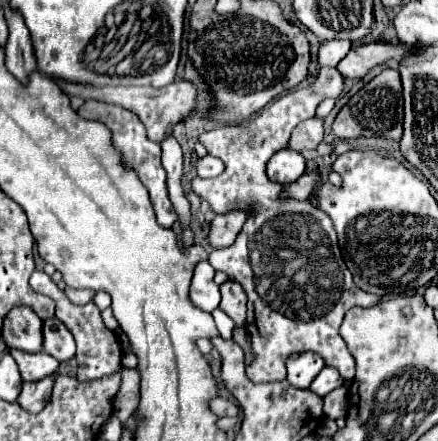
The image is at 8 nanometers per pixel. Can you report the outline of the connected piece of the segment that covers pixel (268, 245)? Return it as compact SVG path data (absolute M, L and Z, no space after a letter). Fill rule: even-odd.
M323 67L319 71L315 83L311 83L309 87L295 89L295 91L281 95L279 99L271 101L271 105L265 105L259 113L255 113L251 119L241 121L239 125L225 125L225 127L213 129L209 133L201 133L197 137L197 141L205 145L209 155L225 161L225 173L215 179L193 179L191 189L199 197L207 199L215 213L229 213L233 209L243 209L243 207L251 207L255 213L243 225L241 233L237 235L235 243L231 247L215 249L209 255L211 267L215 271L225 271L231 279L241 283L241 287L247 293L249 305L247 305L247 325L245 327L251 333L253 353L255 353L255 361L247 367L247 377L253 383L283 381L287 377L287 373L285 373L287 357L291 353L301 353L301 351L319 353L329 367L335 367L343 379L351 381L355 377L355 359L351 357L345 341L339 335L339 325L341 325L347 309L351 309L355 305L369 307L369 305L379 303L377 295L369 295L353 283L351 273L341 257L341 251L337 245L337 235L335 235L329 215L323 211L317 211L315 205L309 201L283 201L281 199L283 187L279 183L269 181L265 175L265 165L267 165L269 157L287 147L287 141L289 141L295 125L305 121L307 117L313 117L317 105L323 99L327 99L327 97L337 99L343 91L343 85L345 85L345 77L341 75L341 71L337 67ZM301 311L305 311L305 319L299 319Z

